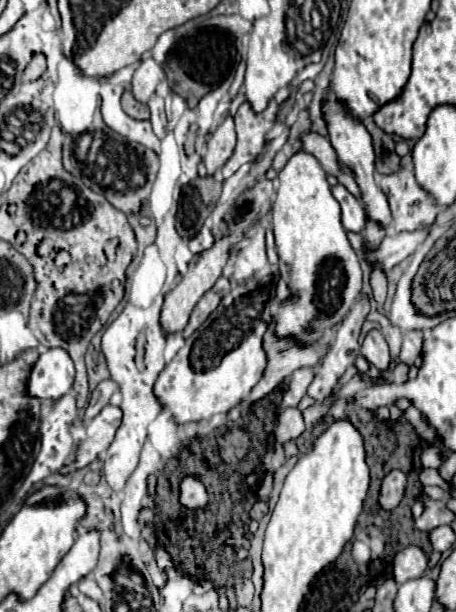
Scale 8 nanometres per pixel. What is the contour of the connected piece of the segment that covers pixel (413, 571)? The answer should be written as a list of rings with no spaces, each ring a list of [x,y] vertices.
[[[407,546],[393,558],[393,578],[403,584],[405,580],[423,576],[427,572],[427,554],[417,546]]]

